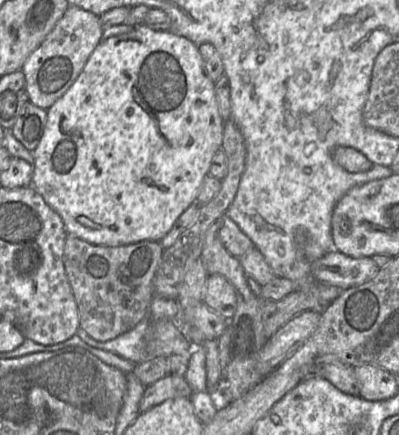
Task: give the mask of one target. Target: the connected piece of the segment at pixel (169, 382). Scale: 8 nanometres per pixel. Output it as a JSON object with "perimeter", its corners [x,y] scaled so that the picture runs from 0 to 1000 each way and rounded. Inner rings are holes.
{"perimeter":[[[419,860],[409,869],[366,887],[348,926],[348,943],[351,949],[358,949],[414,920],[444,913],[476,915],[481,906],[484,897],[459,864]]]}

